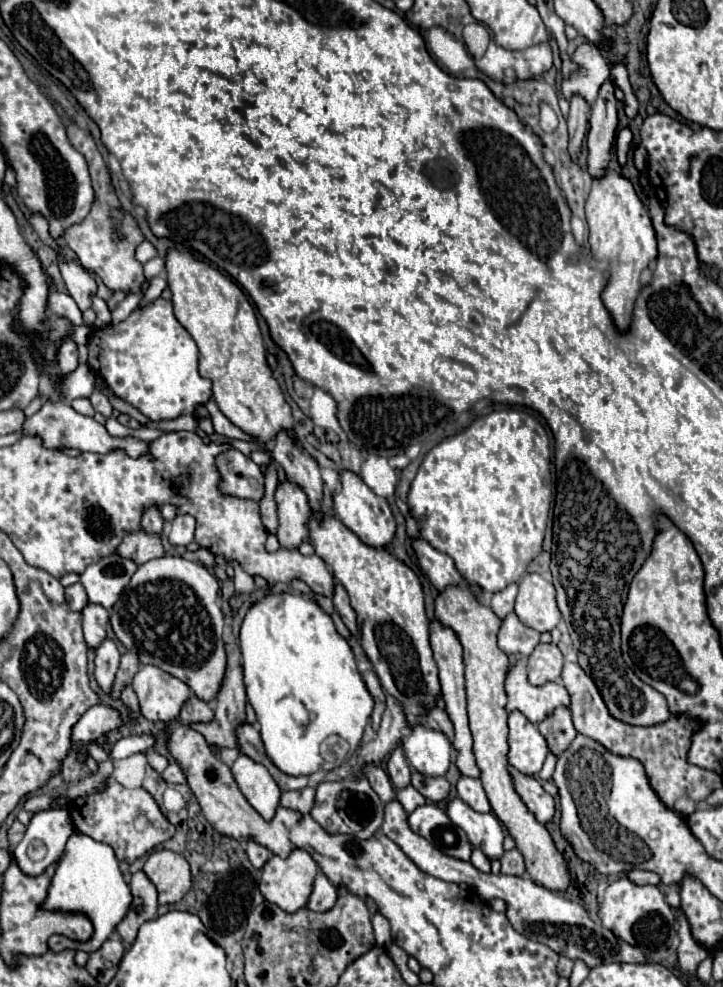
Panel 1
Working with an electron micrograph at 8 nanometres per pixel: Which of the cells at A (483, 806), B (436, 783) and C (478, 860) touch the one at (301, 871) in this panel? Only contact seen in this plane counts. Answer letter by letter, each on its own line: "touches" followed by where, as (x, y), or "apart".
A: apart
B: apart
C: apart

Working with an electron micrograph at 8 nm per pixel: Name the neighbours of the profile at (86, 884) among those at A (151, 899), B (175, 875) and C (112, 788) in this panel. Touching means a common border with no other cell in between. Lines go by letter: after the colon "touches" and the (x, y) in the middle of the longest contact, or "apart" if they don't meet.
A: touches (129, 906)
B: apart
C: touches (101, 842)

